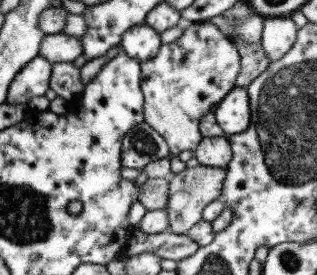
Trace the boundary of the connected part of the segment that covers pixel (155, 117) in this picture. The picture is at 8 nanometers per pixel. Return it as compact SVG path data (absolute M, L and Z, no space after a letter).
M206 22L193 23L183 34L172 43L163 44L158 54L140 62L140 88L144 96L144 122L158 132L172 156L179 155L186 150L194 151L202 141L199 124L204 115L213 111L218 104L234 89L236 77L240 72L241 56L237 46L215 25Z

